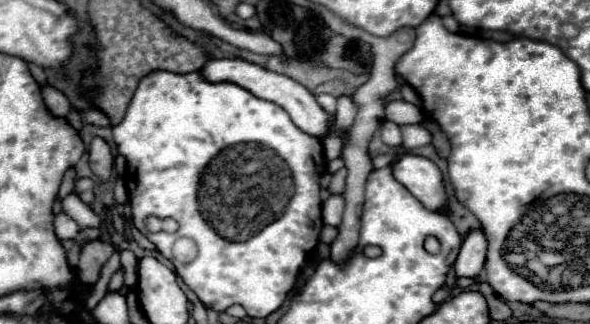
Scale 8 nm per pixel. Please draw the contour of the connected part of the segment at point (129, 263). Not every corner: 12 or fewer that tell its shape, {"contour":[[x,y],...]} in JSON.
{"contour":[[123,251],[121,265],[125,267],[125,285],[137,287],[135,253]]}

